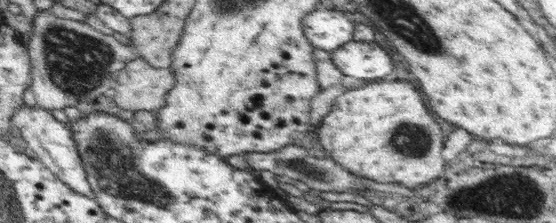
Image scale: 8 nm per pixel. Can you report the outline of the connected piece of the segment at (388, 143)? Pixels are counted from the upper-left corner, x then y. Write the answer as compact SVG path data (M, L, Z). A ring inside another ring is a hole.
M375 80L342 93L331 110L327 155L346 170L378 183L401 183L411 189L420 188L444 173L444 133L412 83Z

